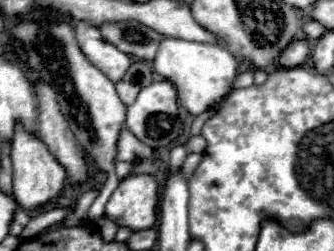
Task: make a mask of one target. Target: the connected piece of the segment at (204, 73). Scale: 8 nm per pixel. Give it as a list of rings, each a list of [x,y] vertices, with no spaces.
[[[163,37],[159,41],[157,55],[153,59],[153,69],[163,79],[171,81],[179,91],[179,103],[191,113],[201,115],[209,107],[215,107],[223,95],[231,89],[231,83],[237,77],[239,61],[217,43],[197,43],[175,37]]]

